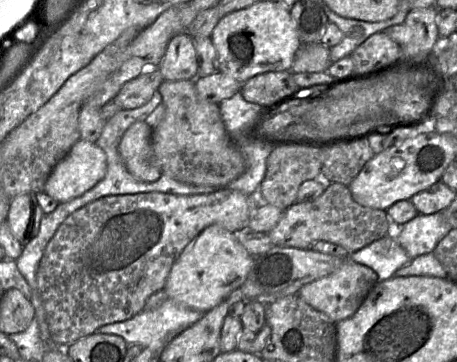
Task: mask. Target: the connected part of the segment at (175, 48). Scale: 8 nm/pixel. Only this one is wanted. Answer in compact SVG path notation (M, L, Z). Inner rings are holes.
M180 33L169 41L158 70L164 81L195 80L198 77L198 60L191 35Z

